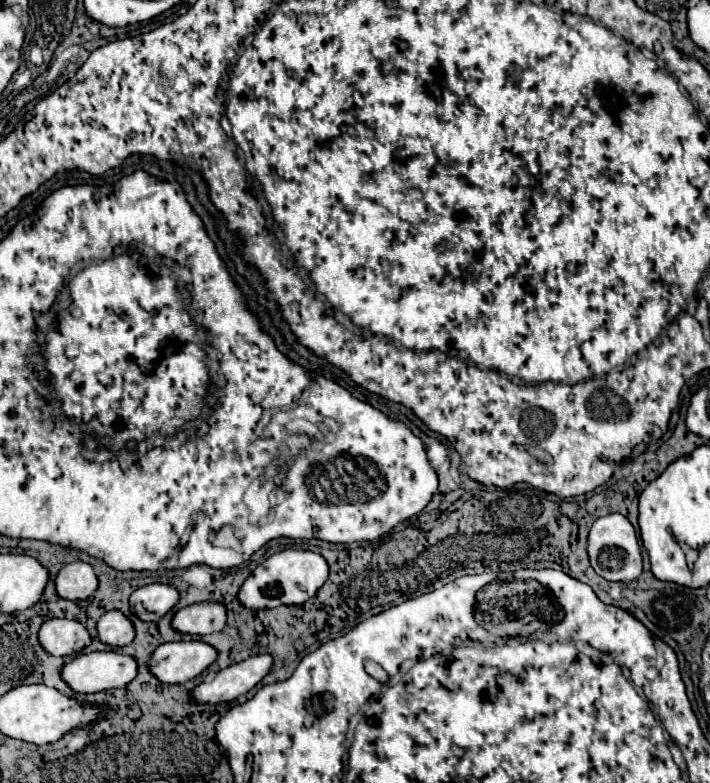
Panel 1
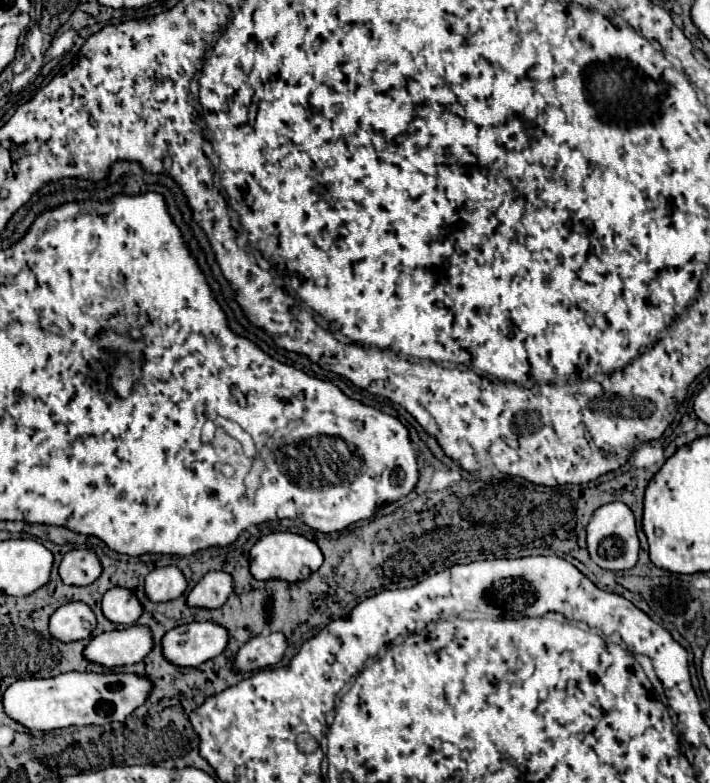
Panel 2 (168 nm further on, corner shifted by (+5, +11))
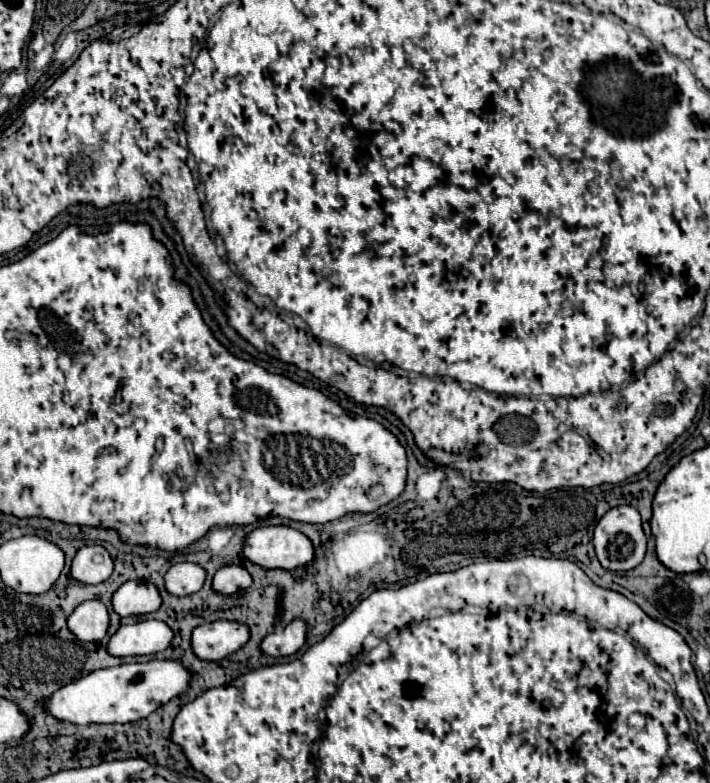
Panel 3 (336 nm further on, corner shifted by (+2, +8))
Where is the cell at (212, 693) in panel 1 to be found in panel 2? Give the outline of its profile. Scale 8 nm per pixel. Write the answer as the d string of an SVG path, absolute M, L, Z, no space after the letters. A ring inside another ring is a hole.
M281 632L253 636L237 654L235 670L253 672L277 664L287 650L287 638Z

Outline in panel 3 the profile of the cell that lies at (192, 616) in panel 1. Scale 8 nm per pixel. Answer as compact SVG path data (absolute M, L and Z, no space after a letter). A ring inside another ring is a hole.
M226 565L216 571L212 579L212 589L222 595L232 595L236 591L248 589L252 583L250 573L240 565Z

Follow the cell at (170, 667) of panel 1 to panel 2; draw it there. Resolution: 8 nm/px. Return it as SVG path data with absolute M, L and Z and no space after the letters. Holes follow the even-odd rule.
M191 622L163 636L163 654L177 666L199 666L219 656L229 642L225 626L215 622Z

